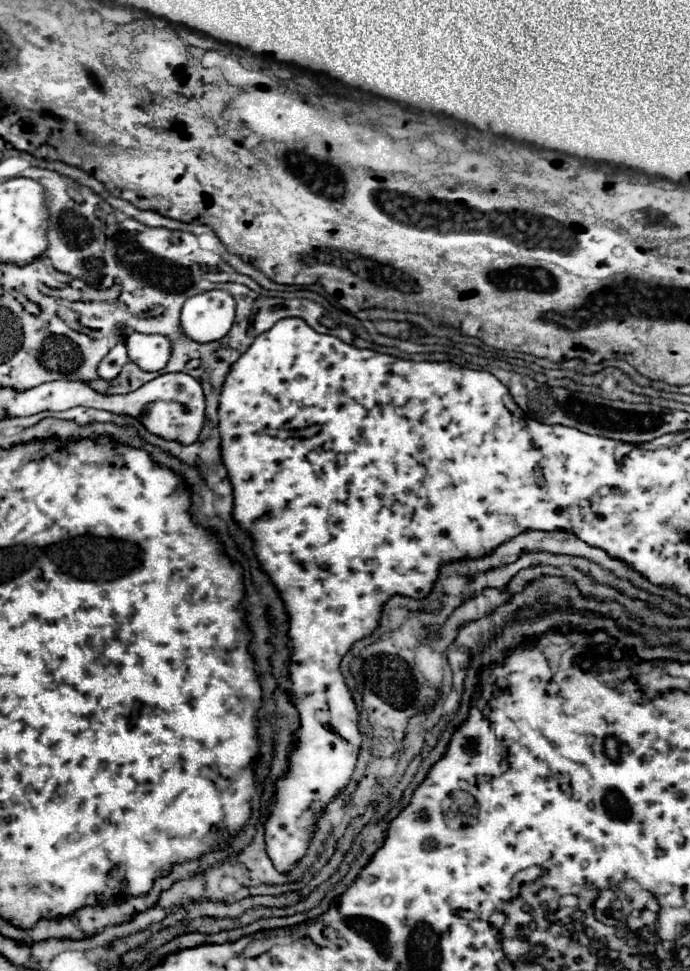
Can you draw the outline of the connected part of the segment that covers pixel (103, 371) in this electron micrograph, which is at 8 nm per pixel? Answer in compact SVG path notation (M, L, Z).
M104 358L98 365L98 375L102 379L114 379L118 376L118 365L113 365L111 358Z

